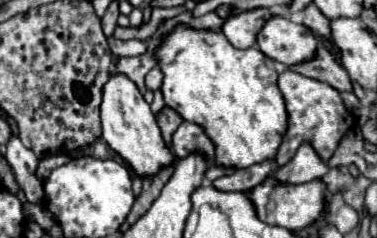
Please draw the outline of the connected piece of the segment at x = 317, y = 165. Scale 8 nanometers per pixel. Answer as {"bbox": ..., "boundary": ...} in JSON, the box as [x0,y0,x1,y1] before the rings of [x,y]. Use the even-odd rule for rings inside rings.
{"bbox":[275,145,329,185],"boundary":[[[301,145],[295,153],[295,157],[277,169],[275,179],[279,183],[287,183],[287,185],[299,185],[299,183],[307,183],[313,179],[323,177],[329,171],[329,167],[321,161],[321,157],[313,151],[311,145]]]}

